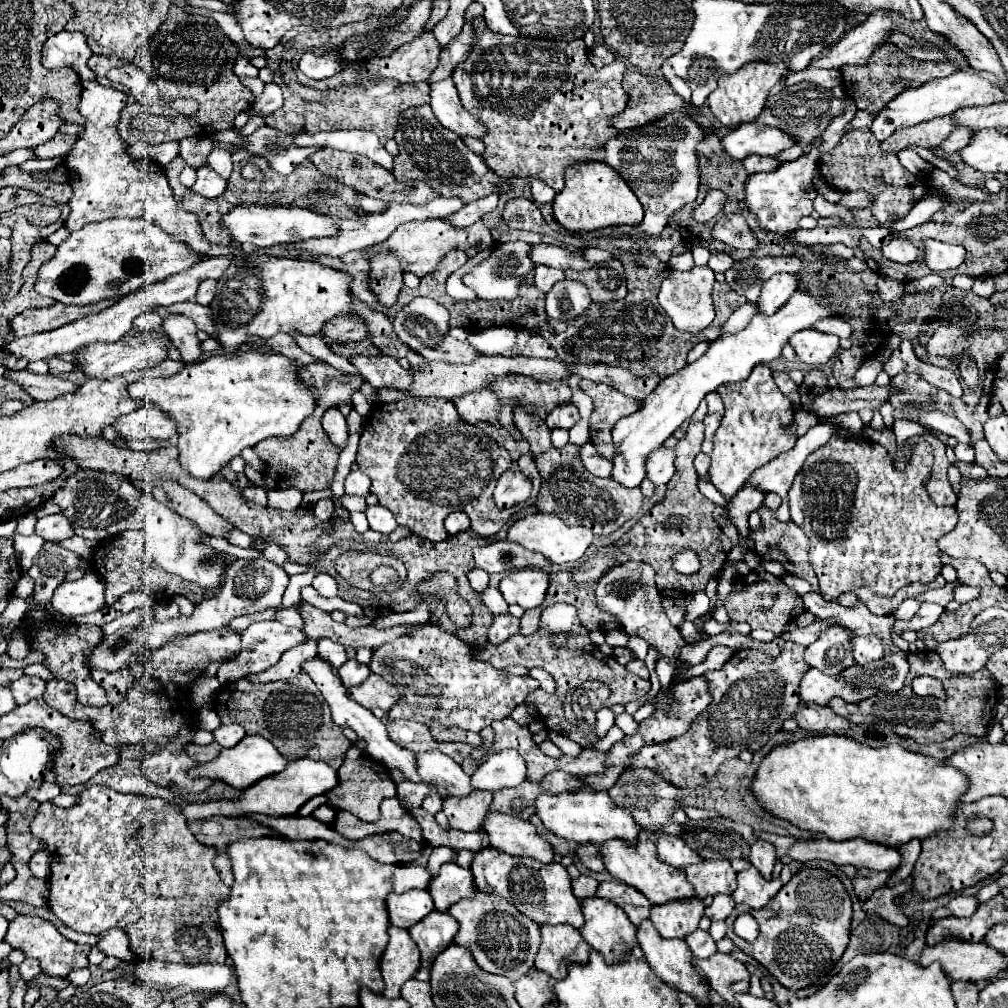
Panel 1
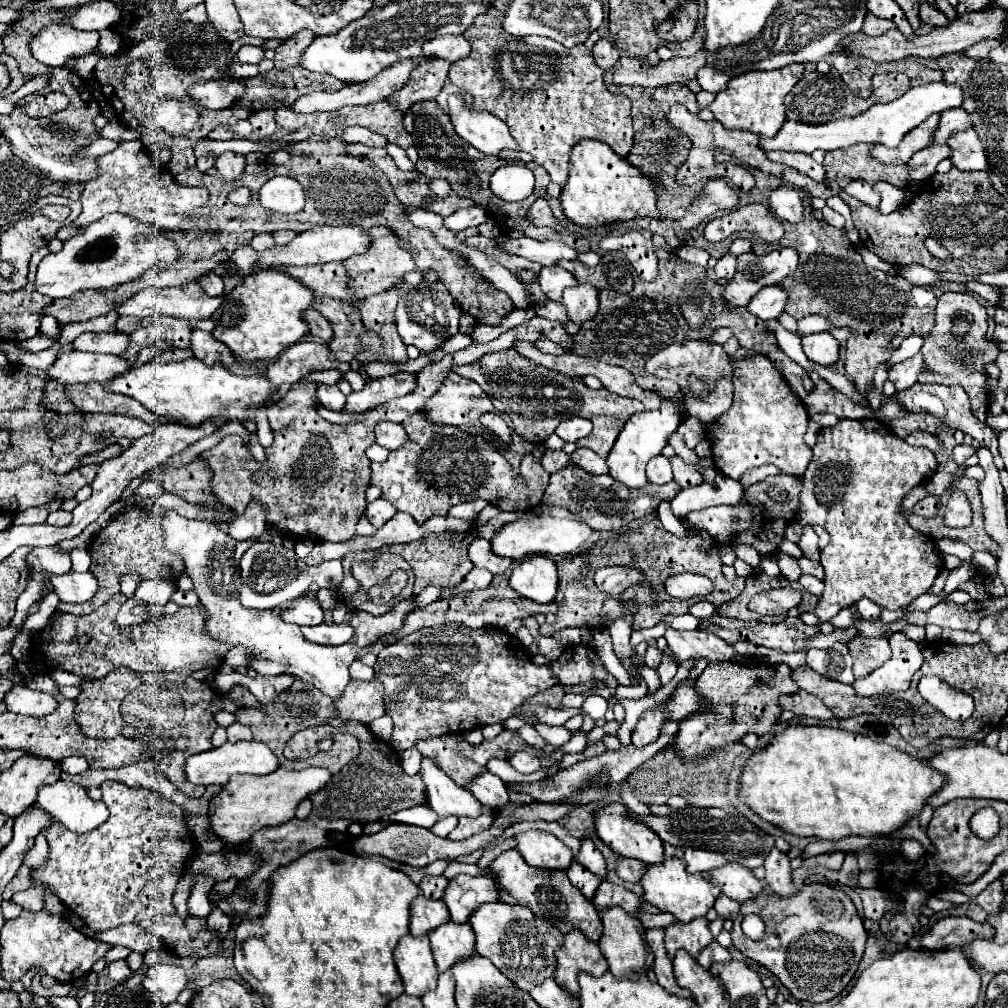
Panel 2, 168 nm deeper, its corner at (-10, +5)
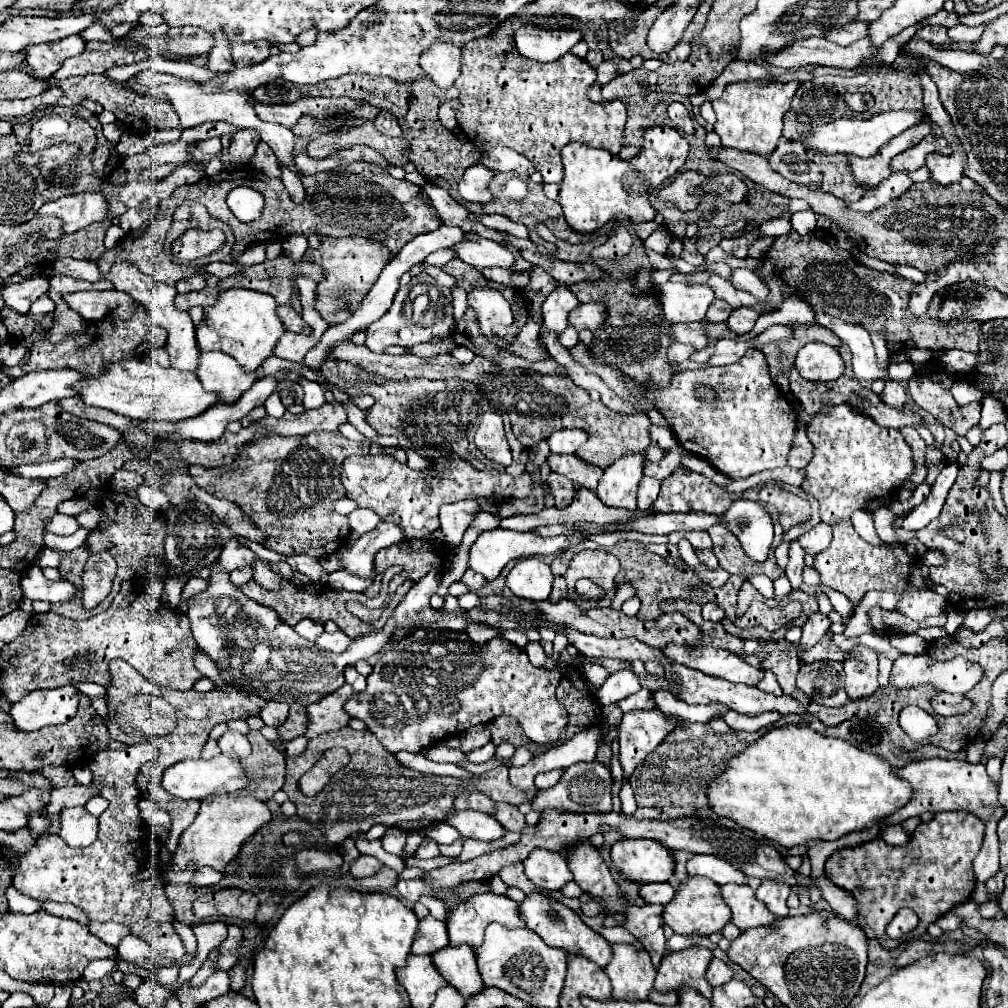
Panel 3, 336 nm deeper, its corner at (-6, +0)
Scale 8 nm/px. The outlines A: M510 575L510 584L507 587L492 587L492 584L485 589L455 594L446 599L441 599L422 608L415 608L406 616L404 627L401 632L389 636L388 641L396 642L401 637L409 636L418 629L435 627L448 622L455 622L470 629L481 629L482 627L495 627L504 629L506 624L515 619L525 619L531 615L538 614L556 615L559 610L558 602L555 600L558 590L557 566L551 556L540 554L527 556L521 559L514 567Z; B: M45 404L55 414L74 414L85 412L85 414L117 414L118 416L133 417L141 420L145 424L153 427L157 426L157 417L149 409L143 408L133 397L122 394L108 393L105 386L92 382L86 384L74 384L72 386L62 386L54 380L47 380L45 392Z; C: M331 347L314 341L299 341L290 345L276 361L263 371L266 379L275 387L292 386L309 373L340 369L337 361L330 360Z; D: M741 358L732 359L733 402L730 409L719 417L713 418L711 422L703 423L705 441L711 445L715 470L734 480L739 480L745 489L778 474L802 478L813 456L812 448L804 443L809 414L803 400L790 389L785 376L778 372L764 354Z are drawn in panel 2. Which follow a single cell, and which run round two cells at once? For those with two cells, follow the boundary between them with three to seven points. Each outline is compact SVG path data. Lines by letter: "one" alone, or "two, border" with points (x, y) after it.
A: two, border (508, 586), (540, 603), (555, 600)
B: two, border (67, 386), (65, 389), (66, 394), (81, 411)
C: one
D: two, border (781, 473), (774, 464), (767, 463), (749, 468), (739, 479)

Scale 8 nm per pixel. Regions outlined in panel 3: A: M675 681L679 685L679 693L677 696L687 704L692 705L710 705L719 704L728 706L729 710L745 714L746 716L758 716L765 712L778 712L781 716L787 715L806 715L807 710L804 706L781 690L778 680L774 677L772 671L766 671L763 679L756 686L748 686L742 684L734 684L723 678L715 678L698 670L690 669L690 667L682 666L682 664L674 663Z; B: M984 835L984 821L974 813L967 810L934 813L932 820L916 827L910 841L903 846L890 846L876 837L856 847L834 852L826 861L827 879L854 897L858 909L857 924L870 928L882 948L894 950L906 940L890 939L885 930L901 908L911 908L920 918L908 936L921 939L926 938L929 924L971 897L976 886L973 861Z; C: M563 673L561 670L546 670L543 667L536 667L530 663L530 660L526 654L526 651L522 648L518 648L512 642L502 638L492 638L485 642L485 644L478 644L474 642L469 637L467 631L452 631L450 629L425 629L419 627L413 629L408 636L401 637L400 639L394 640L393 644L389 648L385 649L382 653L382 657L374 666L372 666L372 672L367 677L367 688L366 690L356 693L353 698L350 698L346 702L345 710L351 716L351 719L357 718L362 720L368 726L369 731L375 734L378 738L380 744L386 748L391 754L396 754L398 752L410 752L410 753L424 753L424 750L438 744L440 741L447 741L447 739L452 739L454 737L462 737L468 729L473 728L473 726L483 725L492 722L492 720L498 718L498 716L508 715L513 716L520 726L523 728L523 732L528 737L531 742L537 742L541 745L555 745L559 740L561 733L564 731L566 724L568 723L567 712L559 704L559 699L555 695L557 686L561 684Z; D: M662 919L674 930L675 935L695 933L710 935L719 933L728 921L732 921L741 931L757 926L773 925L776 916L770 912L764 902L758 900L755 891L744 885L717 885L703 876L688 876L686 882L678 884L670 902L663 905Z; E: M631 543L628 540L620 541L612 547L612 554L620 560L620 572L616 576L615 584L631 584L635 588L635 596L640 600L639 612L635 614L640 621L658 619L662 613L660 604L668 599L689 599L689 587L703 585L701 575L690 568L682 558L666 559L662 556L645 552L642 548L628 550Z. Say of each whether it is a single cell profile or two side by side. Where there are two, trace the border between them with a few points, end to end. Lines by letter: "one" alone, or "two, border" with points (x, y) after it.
A: two, border (755, 686), (775, 695), (782, 693)
B: one
C: one
D: two, border (719, 885), (721, 898), (729, 907), (731, 920)
E: one

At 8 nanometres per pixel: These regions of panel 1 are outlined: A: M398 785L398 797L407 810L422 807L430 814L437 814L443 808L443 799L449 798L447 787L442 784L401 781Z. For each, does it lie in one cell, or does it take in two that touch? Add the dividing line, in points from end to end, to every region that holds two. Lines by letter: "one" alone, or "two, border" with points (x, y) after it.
A: two, border (443, 798), (435, 792), (431, 793), (420, 804), (421, 806)

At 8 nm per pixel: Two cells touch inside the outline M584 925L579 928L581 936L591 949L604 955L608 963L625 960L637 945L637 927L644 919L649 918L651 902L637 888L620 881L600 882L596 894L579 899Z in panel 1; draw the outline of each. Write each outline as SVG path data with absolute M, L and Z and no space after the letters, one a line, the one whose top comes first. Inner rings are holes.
M600 882L595 895L620 906L620 909L624 910L624 913L628 915L629 920L636 927L644 919L649 918L651 902L649 902L648 897L625 882Z
M596 895L581 898L579 902L584 917L584 925L579 928L579 932L591 949L603 954L608 963L625 960L632 948L637 945L637 927L629 920L628 915L620 906Z

